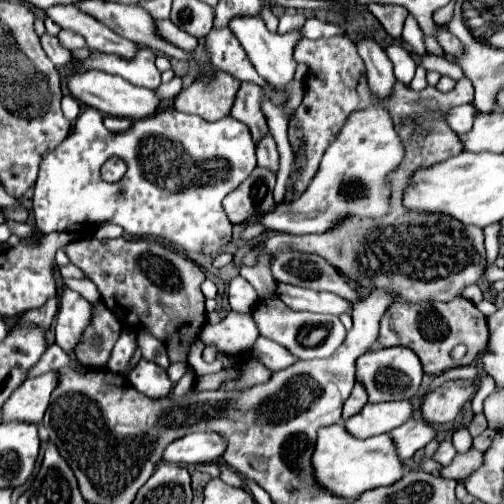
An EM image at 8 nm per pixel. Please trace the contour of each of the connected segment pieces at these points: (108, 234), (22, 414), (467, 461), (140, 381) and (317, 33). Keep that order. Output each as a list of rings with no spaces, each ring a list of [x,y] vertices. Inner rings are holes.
[[[103,224],[97,228],[97,232],[93,234],[99,240],[107,240],[107,238],[119,238],[123,234],[123,228],[115,226],[115,224]]]
[[[45,372],[41,376],[27,378],[5,402],[3,420],[39,424],[49,406],[49,396],[57,388],[57,376],[57,372]]]
[[[469,450],[467,454],[461,454],[461,456],[455,456],[455,460],[441,468],[441,476],[447,478],[447,480],[457,480],[457,478],[465,478],[469,474],[473,474],[479,466],[483,464],[483,454],[479,450]]]
[[[139,360],[139,364],[129,374],[129,382],[149,398],[165,398],[173,388],[167,372],[155,362],[147,360]]]
[[[309,18],[301,30],[303,38],[309,38],[309,40],[317,40],[317,38],[331,38],[331,36],[337,36],[339,34],[345,34],[343,28],[335,26],[335,24],[329,24],[329,22],[321,22],[317,18]]]

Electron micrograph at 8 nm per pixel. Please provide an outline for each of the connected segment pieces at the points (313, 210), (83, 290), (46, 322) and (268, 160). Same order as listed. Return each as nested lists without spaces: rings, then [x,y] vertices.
[[[379,104],[351,114],[337,140],[327,148],[315,178],[309,188],[289,202],[281,202],[251,224],[261,224],[271,232],[287,234],[321,234],[333,228],[345,216],[369,216],[377,218],[389,212],[389,188],[385,184],[387,174],[403,160],[403,146],[393,130],[393,122],[385,108]]]
[[[63,277],[62,280],[65,282],[65,286],[67,286],[67,288],[71,288],[71,290],[75,290],[75,292],[79,292],[79,294],[81,294],[85,300],[89,300],[91,304],[101,301],[99,290],[97,290],[97,286],[95,286],[91,280],[87,280],[87,278],[73,279]]]
[[[51,296],[41,308],[33,308],[31,312],[25,312],[21,316],[21,320],[35,322],[35,324],[39,324],[43,328],[49,328],[53,318],[55,318],[55,314],[57,314],[57,308],[59,308],[59,296]]]
[[[265,134],[257,142],[257,164],[269,166],[277,172],[277,162],[279,162],[279,154],[277,154],[277,148],[275,148],[275,140],[273,140],[271,134]]]

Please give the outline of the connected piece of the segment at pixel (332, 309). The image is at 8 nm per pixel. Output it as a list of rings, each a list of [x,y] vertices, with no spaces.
[[[277,284],[275,294],[295,310],[307,310],[307,312],[325,312],[325,314],[343,314],[351,312],[351,302],[347,302],[341,296],[329,294],[329,292],[315,292],[309,288],[299,288],[293,284]]]

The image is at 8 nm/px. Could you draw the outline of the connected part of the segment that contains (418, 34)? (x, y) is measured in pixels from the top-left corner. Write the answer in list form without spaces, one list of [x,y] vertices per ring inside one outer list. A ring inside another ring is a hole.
[[[407,16],[407,20],[405,20],[403,40],[413,48],[413,54],[417,54],[417,56],[427,54],[427,52],[425,52],[425,46],[423,46],[423,32],[421,32],[421,28],[417,26],[417,22],[415,22],[413,16]]]

